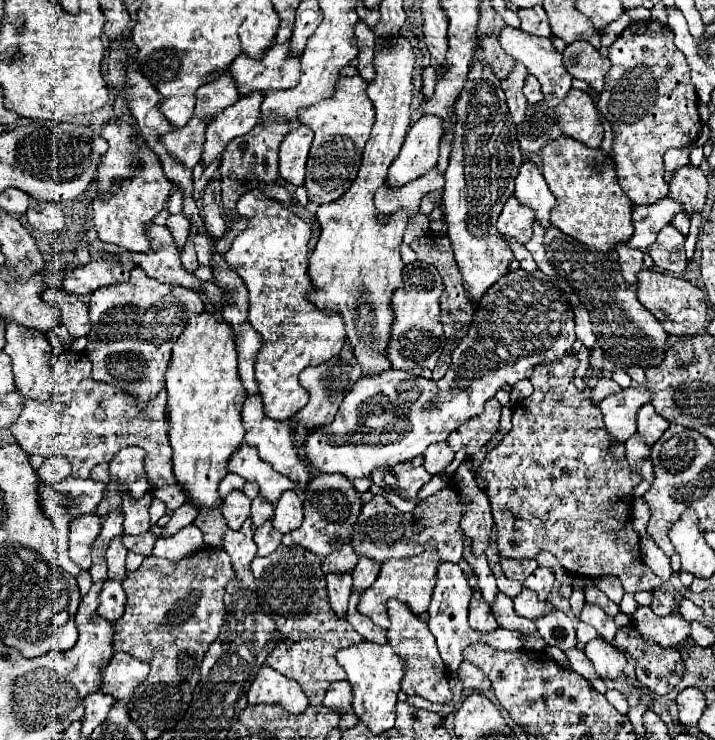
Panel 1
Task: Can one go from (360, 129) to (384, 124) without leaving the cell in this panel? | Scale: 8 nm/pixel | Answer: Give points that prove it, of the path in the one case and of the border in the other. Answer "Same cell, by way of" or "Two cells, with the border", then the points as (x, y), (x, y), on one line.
Two cells, with the border (353, 183), (359, 173), (362, 155), (375, 123), (375, 109), (373, 102), (371, 102), (367, 94), (368, 83)

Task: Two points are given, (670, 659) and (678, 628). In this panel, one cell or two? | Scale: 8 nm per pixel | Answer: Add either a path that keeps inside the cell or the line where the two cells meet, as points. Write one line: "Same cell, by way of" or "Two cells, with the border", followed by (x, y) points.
Two cells, with the border (632, 623), (635, 625), (635, 628), (639, 629), (641, 636), (648, 641), (664, 647), (677, 647)

